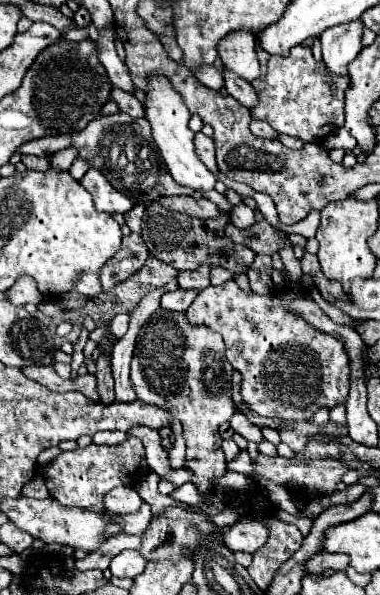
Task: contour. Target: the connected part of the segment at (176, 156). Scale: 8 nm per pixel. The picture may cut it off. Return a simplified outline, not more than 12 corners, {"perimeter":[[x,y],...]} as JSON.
{"perimeter":[[153,76],[145,118],[177,184],[197,194],[217,178],[195,154],[181,96]]}

